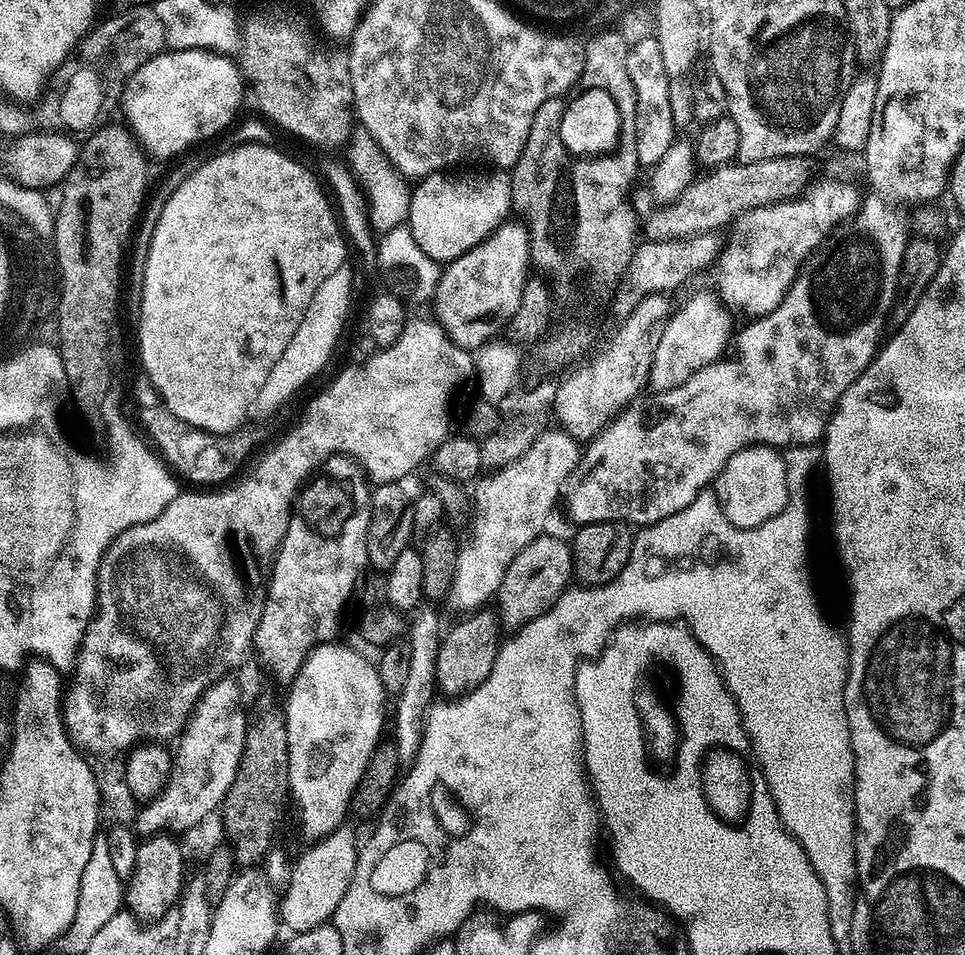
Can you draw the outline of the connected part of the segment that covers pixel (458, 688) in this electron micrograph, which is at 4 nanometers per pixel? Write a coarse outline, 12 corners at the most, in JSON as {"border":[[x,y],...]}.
{"border":[[495,611],[443,633],[436,686],[448,698],[486,682],[502,643]]}

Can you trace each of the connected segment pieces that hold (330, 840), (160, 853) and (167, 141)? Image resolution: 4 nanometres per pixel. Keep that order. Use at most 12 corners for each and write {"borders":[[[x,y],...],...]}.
{"borders":[[[343,824],[298,860],[278,916],[291,933],[327,923],[359,856]],[[172,834],[139,845],[123,907],[154,924],[177,907],[185,849]],[[165,50],[128,78],[122,120],[153,161],[237,119],[237,61]]]}

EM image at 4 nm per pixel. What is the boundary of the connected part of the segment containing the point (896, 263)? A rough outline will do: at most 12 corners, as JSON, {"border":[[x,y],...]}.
{"border":[[863,205],[721,358],[583,449],[573,525],[651,526],[823,441],[898,299]]}

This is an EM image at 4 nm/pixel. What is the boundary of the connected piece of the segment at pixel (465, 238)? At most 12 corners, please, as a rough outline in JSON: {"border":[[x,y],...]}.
{"border":[[434,172],[413,187],[407,225],[437,262],[509,219],[512,177]]}

